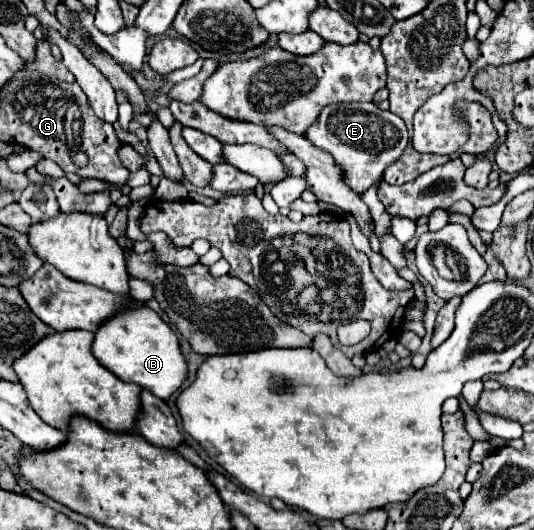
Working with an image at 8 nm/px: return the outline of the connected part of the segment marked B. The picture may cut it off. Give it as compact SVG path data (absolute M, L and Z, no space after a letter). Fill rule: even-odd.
M136 300L132 302L132 308L112 316L96 330L92 352L98 362L120 380L138 384L140 388L150 390L154 396L168 400L188 378L188 364L180 350L178 336L154 310L148 308L148 304Z

